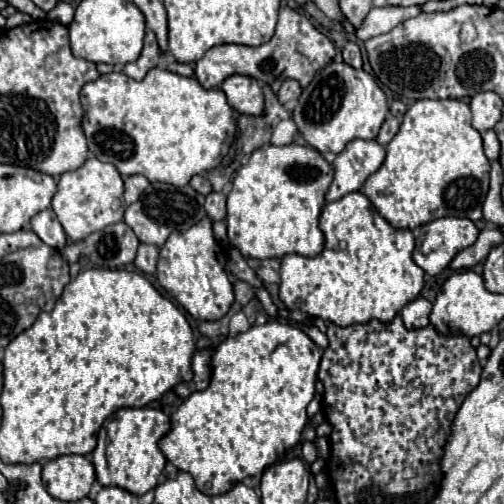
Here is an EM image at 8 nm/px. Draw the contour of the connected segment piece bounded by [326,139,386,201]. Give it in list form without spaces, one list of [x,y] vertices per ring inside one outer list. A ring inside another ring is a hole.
[[[354,139],[334,161],[334,181],[326,193],[326,201],[336,201],[348,193],[360,191],[366,177],[378,171],[386,151],[378,141]]]

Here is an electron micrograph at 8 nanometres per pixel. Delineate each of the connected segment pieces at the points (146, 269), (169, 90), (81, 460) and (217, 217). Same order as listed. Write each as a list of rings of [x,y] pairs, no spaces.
[[[140,243],[134,265],[142,271],[142,273],[154,273],[156,271],[156,263],[158,263],[158,247],[156,245],[148,245],[148,243]]]
[[[160,67],[150,69],[142,81],[134,81],[116,71],[100,75],[82,87],[80,105],[84,109],[82,129],[90,153],[104,163],[112,163],[122,177],[140,173],[152,183],[188,185],[192,175],[202,175],[220,165],[236,133],[232,109],[222,89],[204,89],[196,77],[182,77]]]
[[[60,455],[42,465],[42,483],[46,491],[62,501],[88,497],[94,481],[94,465],[84,455]]]
[[[216,191],[208,193],[204,209],[212,221],[224,221],[224,217],[226,217],[226,195],[216,193]]]

